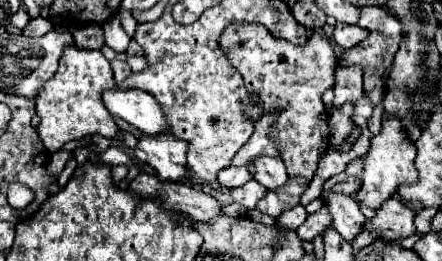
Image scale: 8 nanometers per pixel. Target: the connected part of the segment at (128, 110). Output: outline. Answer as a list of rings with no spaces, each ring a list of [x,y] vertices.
[[[107,90],[103,94],[103,102],[107,110],[135,126],[147,136],[169,134],[171,126],[165,120],[165,114],[157,100],[141,90]]]

